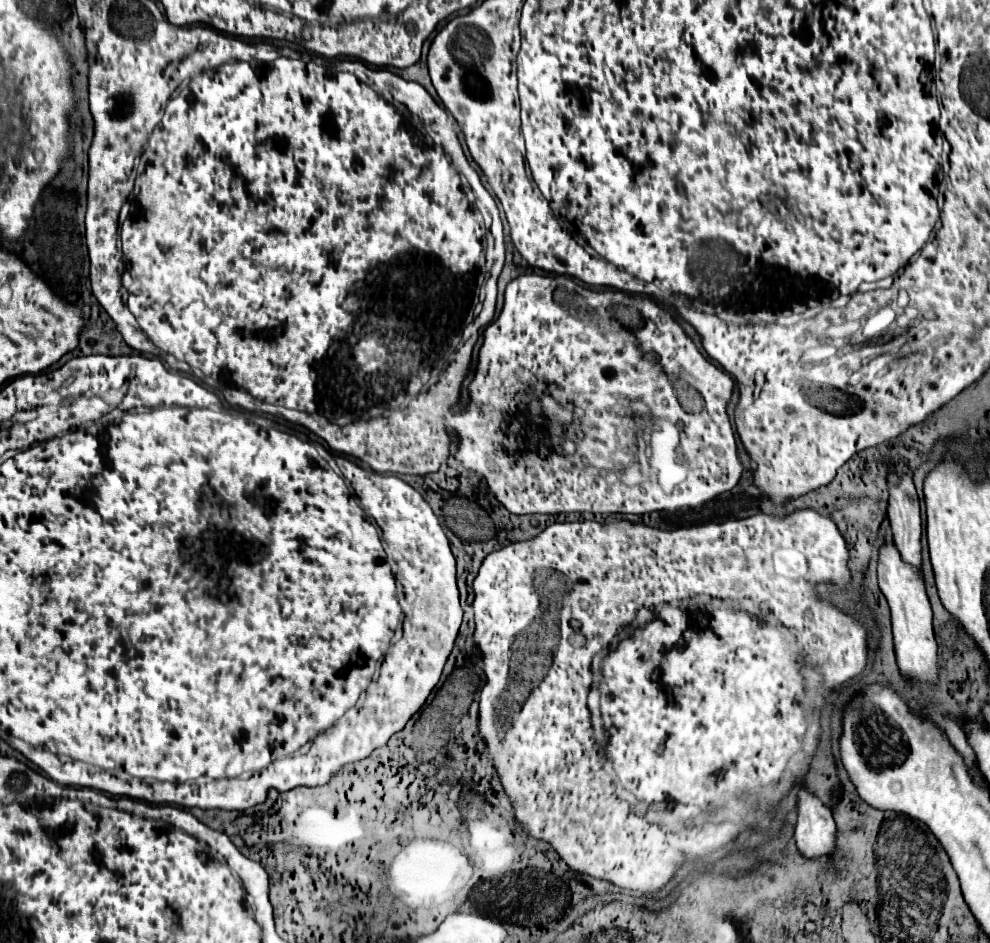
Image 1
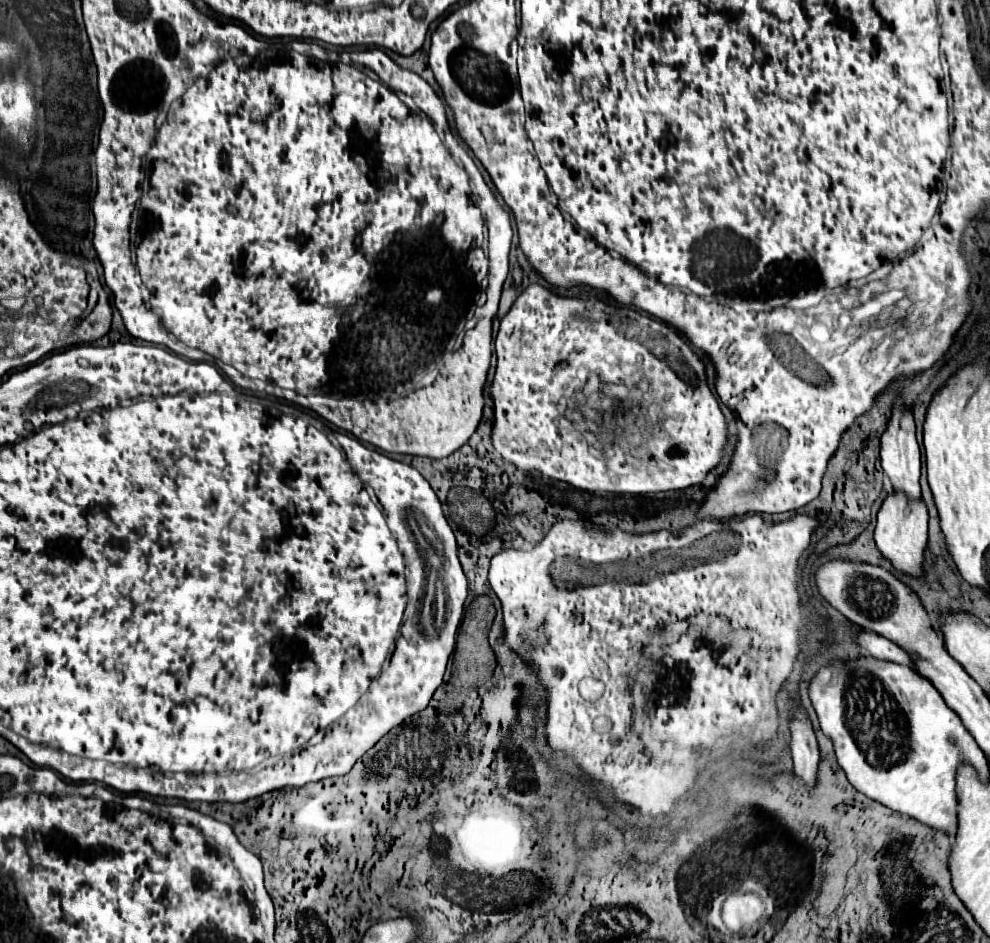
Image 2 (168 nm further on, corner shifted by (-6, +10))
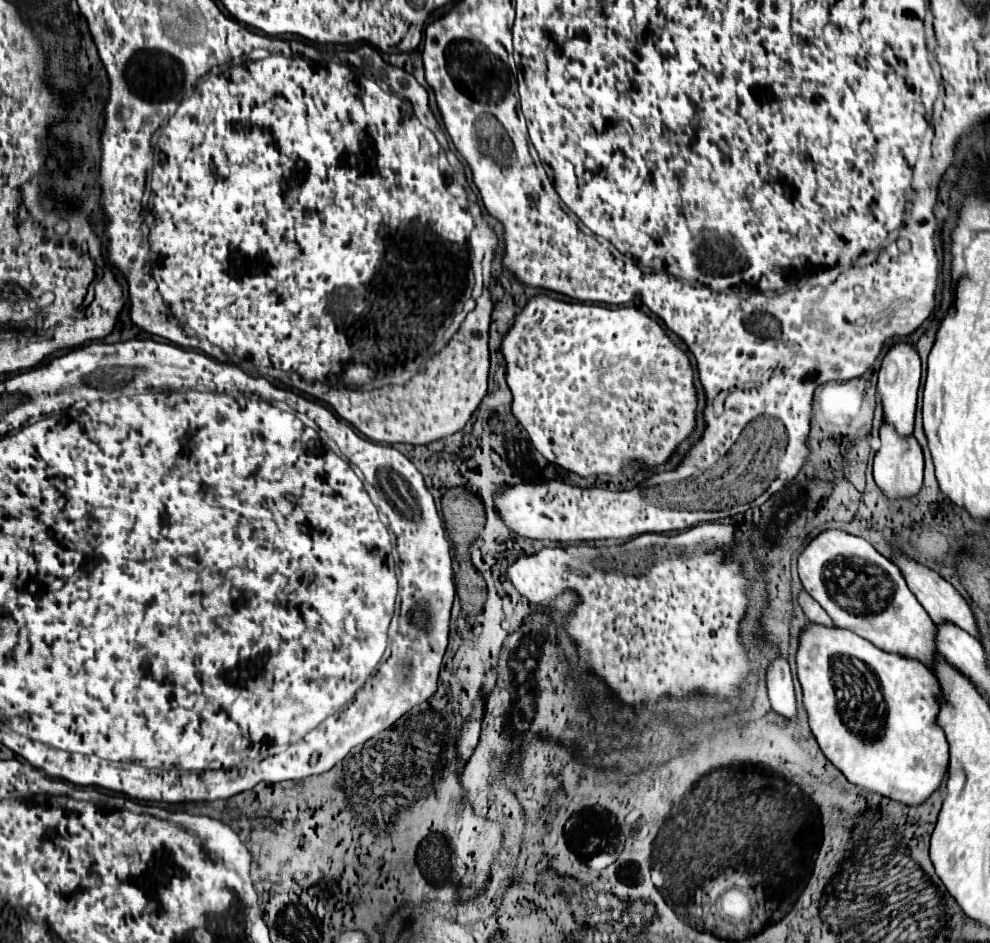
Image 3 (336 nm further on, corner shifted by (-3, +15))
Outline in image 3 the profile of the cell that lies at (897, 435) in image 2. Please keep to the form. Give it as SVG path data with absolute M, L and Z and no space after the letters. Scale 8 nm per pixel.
M897 341L889 347L889 351L883 357L881 369L879 369L879 385L877 391L883 401L883 417L895 425L895 429L901 435L913 433L913 417L915 417L915 405L917 405L917 389L921 379L921 361L915 345Z

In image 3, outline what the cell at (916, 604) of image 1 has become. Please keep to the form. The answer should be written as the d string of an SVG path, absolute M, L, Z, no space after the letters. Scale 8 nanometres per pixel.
M883 421L879 437L881 437L881 449L875 453L875 463L873 463L873 475L877 485L885 491L889 499L917 495L923 481L923 451L919 441L915 439L915 435L911 435L911 441L903 441L903 437L899 437L899 433L891 429L891 425L883 425Z

